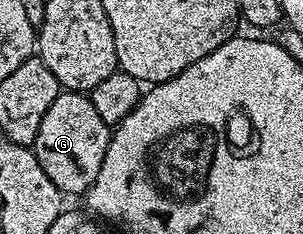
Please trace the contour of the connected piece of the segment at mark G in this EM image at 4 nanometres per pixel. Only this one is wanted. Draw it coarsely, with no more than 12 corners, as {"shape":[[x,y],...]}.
{"shape":[[65,90],[31,147],[62,195],[95,184],[111,127]]}

